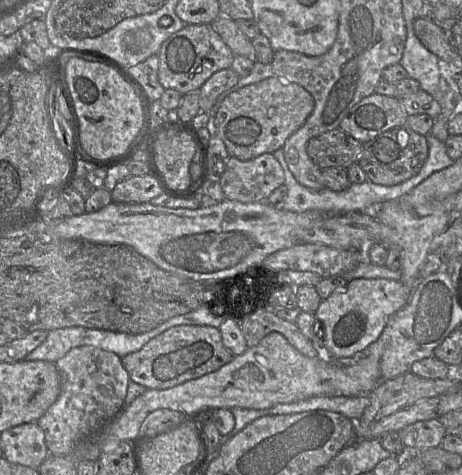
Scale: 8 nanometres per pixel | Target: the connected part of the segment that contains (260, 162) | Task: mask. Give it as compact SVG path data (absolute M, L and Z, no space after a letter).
M263 153L249 160L228 157L219 184L227 199L251 203L266 202L284 181L281 164L272 153Z

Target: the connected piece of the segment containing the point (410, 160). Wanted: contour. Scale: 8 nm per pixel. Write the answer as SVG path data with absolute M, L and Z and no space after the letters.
M404 125L391 128L364 142L357 163L365 171L369 181L390 186L402 183L419 173L428 154L429 147L426 136Z

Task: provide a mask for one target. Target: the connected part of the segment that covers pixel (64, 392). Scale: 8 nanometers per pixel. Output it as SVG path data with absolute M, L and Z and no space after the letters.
M93 346L72 348L55 362L61 392L57 400L36 421L45 434L51 455L69 455L81 442L92 439L125 406L130 376L121 357Z

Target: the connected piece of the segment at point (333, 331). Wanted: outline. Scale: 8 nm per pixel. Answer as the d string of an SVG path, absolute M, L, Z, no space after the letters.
M358 278L335 290L322 300L315 316L325 329L324 353L328 358L352 358L373 344L382 334L390 317L409 299L400 280Z

